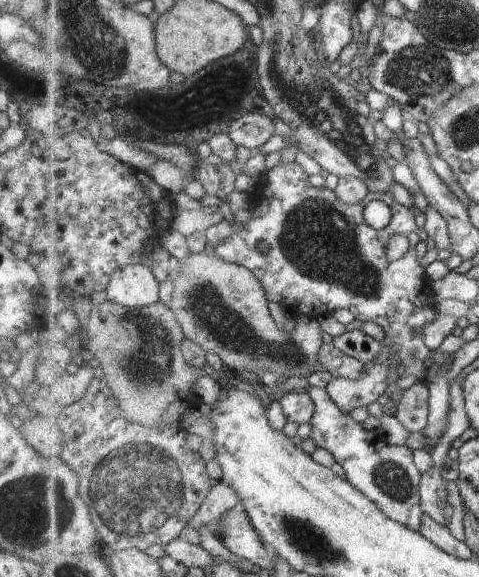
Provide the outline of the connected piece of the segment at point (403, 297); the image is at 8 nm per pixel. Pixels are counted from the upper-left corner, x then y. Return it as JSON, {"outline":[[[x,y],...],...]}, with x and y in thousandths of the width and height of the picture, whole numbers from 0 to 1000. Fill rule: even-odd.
{"outline":[[[580,284],[559,295],[541,310],[526,338],[526,378],[514,388],[484,385],[484,402],[447,430],[447,440],[463,451],[501,458],[541,482],[557,518],[580,523],[597,537],[649,541],[660,548],[674,548],[701,541],[710,534],[724,534],[737,548],[758,558],[781,558],[802,575],[795,598],[802,607],[772,627],[760,631],[764,646],[754,645],[745,657],[695,653],[678,669],[695,695],[720,716],[733,716],[741,707],[772,704],[777,697],[789,697],[793,686],[806,683],[806,672],[814,666],[814,624],[829,617],[829,650],[864,652],[885,666],[906,662],[912,650],[935,640],[944,631],[946,612],[902,612],[894,600],[881,593],[881,570],[910,551],[910,534],[902,530],[902,492],[894,492],[894,475],[877,461],[868,444],[868,423],[877,419],[877,395],[868,392],[864,367],[839,354],[831,354],[814,334],[777,334],[760,343],[756,352],[729,355],[714,345],[706,345],[701,334],[672,324],[660,326],[647,314],[647,305],[635,298],[626,284]],[[802,348],[818,366],[818,385],[800,397],[783,397],[762,380],[762,357],[768,350]],[[818,407],[843,407],[854,412],[858,432],[848,444],[827,454],[814,454],[808,445],[806,425]],[[539,419],[559,423],[564,433],[555,440],[543,440],[534,430]]]}

